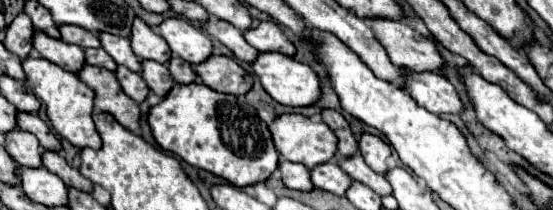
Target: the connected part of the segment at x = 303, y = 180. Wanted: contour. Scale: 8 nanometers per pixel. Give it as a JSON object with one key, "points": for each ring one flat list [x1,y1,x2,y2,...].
{"points":[[280,161,280,173,282,173,282,181,286,187,290,189,298,189,298,191,312,191,314,185,310,181,310,171,304,169,304,165,296,165,296,163,288,163,288,161]]}

